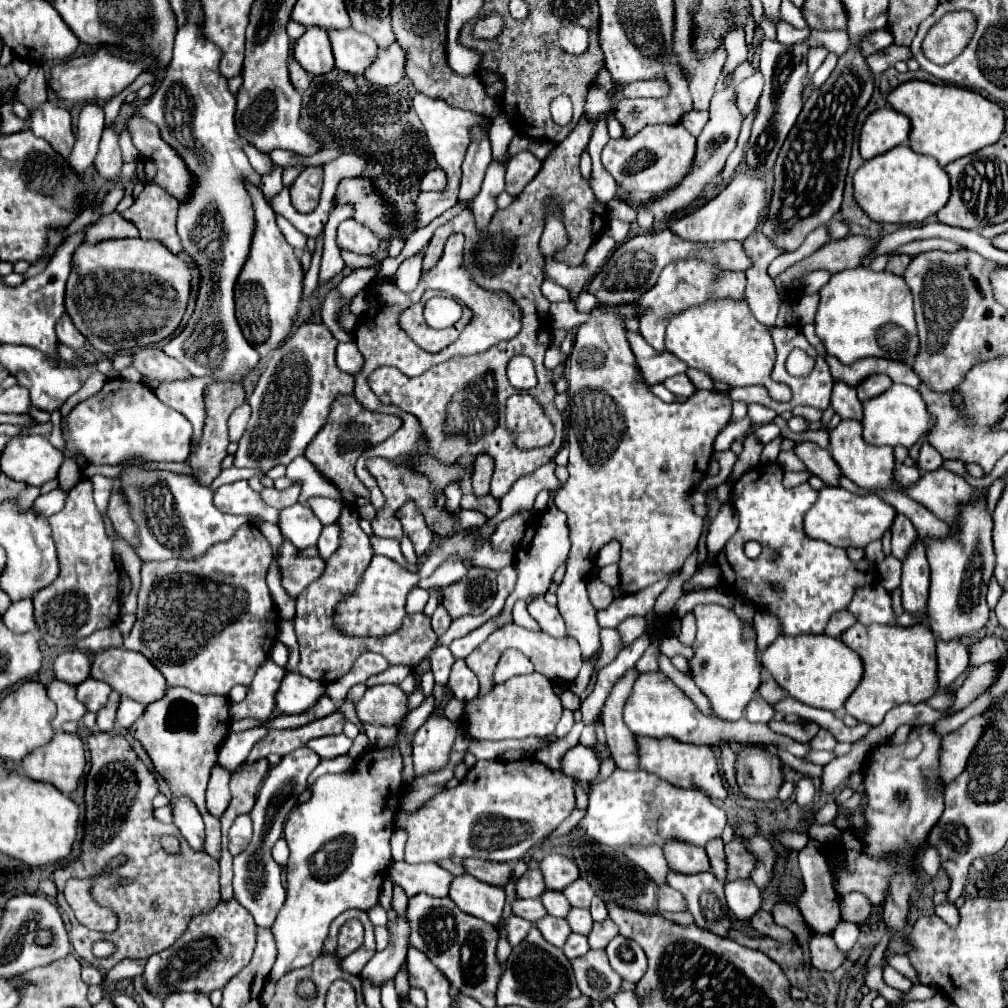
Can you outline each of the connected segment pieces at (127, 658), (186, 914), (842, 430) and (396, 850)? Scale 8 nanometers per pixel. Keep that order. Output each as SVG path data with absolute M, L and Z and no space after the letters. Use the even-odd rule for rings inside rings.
M110 647L110 649L98 651L92 657L90 675L100 681L106 681L114 691L118 691L120 695L130 697L142 705L148 705L148 703L160 699L160 695L164 695L164 691L168 687L168 683L160 675L160 671L156 671L156 667L152 667L152 663L144 655L138 655L138 651L128 651L124 647L116 647L116 649Z
M92 733L88 737L90 771L86 775L84 789L84 839L80 855L66 865L60 865L52 873L52 881L58 887L58 905L70 917L70 943L78 957L92 963L100 971L110 971L124 959L148 959L150 955L172 947L172 943L186 931L188 923L202 913L212 911L220 903L220 867L218 861L204 851L192 849L186 841L180 841L180 855L168 855L160 847L162 835L182 837L174 825L162 825L152 817L152 799L158 793L158 783L152 771L136 757L128 741L112 733ZM116 855L126 855L126 861L112 871L106 871L108 863ZM118 877L132 879L130 885L118 887ZM68 879L92 881L90 895L100 907L112 909L118 917L118 929L112 933L90 931L80 925L66 903L62 889ZM96 941L114 943L116 951L110 957L96 957L92 947Z
M844 419L830 431L830 445L828 445L830 455L842 469L842 473L854 481L862 489L888 489L896 487L892 467L894 467L894 453L892 447L872 447L864 443L862 439L862 427L860 421L854 419Z
M396 829L392 835L392 859L402 861L404 859L404 845L406 845L406 833Z

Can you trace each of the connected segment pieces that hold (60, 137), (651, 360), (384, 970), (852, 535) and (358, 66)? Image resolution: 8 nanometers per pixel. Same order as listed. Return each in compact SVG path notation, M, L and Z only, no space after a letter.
M46 101L38 109L32 111L28 119L28 127L36 137L46 139L54 151L58 151L64 159L70 155L74 147L74 135L70 127L70 113L52 101Z
M628 331L628 343L634 351L636 363L640 367L640 373L642 373L642 379L646 385L662 383L664 379L678 375L678 373L684 373L688 369L686 363L676 359L672 353L652 351L652 347L644 341L644 337L640 333Z
M398 917L396 925L388 925L388 931L392 933L392 945L376 953L360 973L364 981L376 987L382 987L388 979L392 979L398 973L398 967L402 965L402 961L406 959L408 935L410 935L408 921L404 917Z
M822 487L818 491L818 499L816 503L808 509L808 513L804 515L804 531L808 537L812 539L822 539L826 543L832 543L836 547L866 547L866 543L876 541L882 537L882 533L892 525L892 519L896 515L896 509L890 507L888 503L880 501L876 495L856 495L850 493L842 487Z
M332 29L328 31L332 53L336 59L336 69L346 73L364 73L368 63L372 63L376 55L376 43L372 37L348 29Z

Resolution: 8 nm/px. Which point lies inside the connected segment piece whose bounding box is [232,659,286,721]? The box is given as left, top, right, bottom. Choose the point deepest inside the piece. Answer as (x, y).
(259, 703)

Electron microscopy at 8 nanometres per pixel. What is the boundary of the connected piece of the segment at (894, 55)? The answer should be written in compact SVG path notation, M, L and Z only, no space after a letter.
M890 45L890 47L886 47L886 49L882 49L882 51L876 51L876 53L868 55L868 57L864 57L864 59L866 59L868 69L870 69L874 75L878 75L878 73L886 71L888 67L894 67L896 61L908 61L910 57L912 57L912 53L910 53L908 47Z

